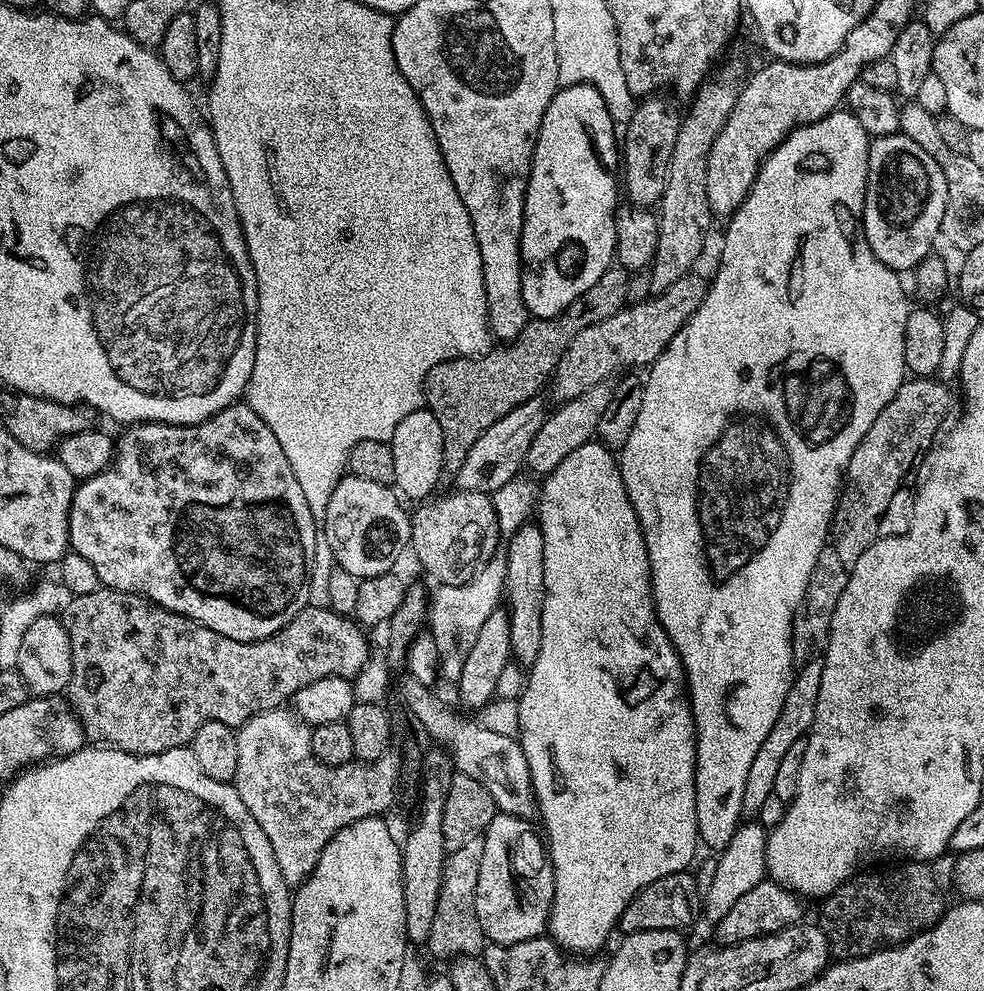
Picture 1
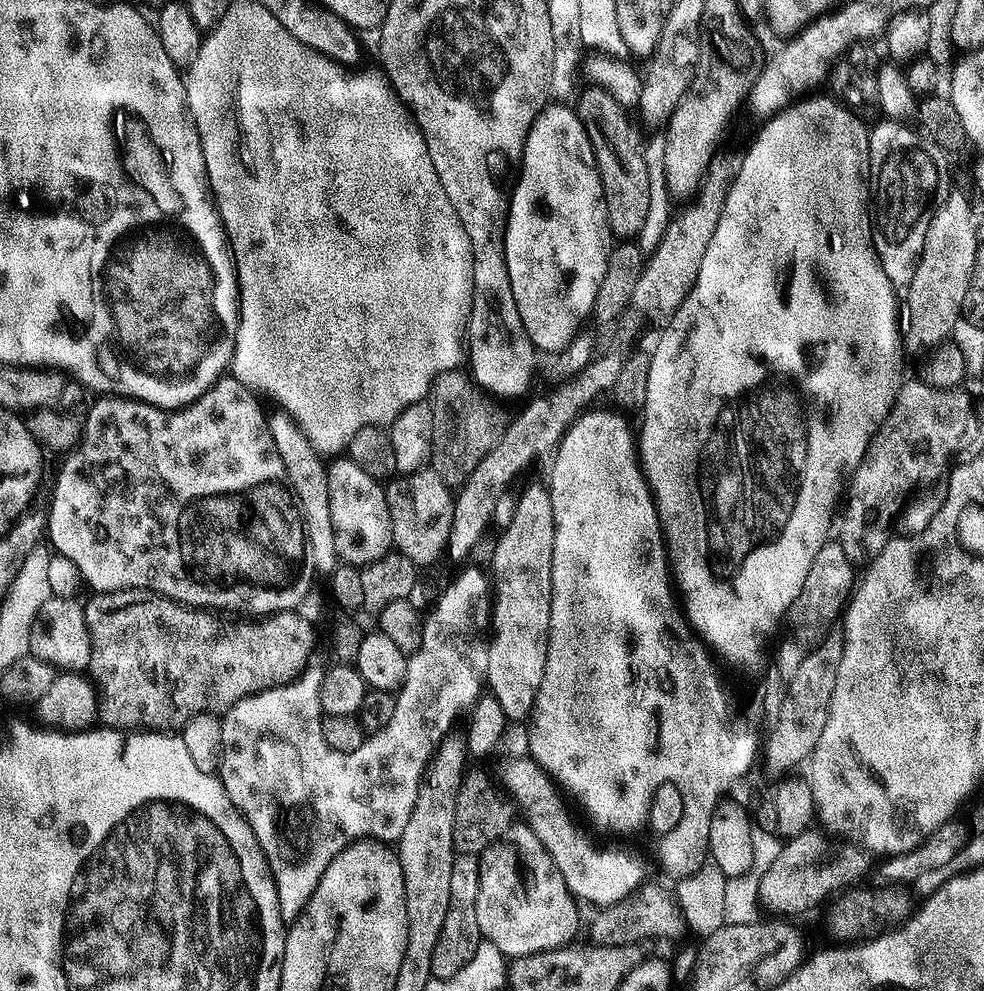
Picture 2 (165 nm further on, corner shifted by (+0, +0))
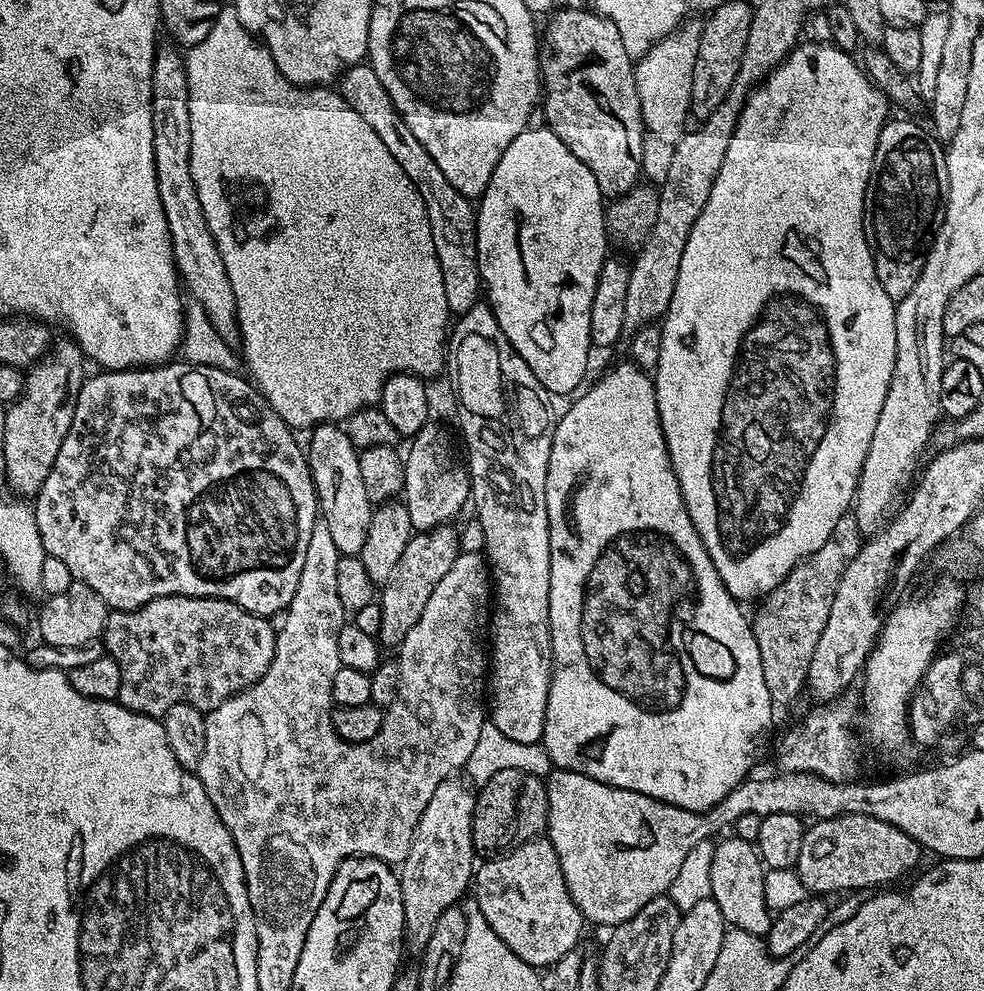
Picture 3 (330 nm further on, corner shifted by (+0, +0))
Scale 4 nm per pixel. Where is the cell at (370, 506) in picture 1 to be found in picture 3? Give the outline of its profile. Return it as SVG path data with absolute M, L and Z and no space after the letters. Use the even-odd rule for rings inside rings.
M336 422L316 425L309 436L312 437L308 444L306 440L306 455L322 523L330 530L330 538L334 538L334 546L338 546L341 556L359 556L362 546L366 546L366 530L370 530L374 511L372 500L366 498L366 485L362 483L360 452Z

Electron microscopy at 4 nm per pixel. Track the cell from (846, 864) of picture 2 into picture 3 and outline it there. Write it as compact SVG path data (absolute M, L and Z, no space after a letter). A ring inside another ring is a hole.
M835 816L832 820L816 820L813 825L804 833L802 854L798 854L795 867L801 882L812 894L848 892L851 888L876 890L891 885L888 883L902 879L922 855L920 843L910 838L910 834L873 816Z

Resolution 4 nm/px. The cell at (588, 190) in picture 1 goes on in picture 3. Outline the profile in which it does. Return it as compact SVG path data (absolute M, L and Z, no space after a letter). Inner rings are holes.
M546 126L539 127L525 128L522 134L518 134L518 138L514 138L514 142L510 142L510 146L506 146L506 150L500 155L498 166L494 166L494 174L490 178L486 190L478 197L478 207L475 209L476 257L478 258L482 288L486 293L486 303L492 309L494 318L498 318L498 326L502 328L502 334L506 334L510 346L520 355L522 362L526 362L526 366L530 366L530 370L534 372L534 378L538 378L538 382L542 382L545 390L556 397L564 396L567 392L575 393L585 383L583 380L584 375L588 372L588 351L593 351L594 348L590 336L591 302L594 301L599 272L610 252L608 251L610 241L608 231L604 228L606 198L600 192L598 182L594 182L594 174L590 174L590 170L586 170L586 166L582 162L578 162L578 158L574 158L574 154L570 154L566 142L562 142L562 138L558 138L558 134L554 134Z

